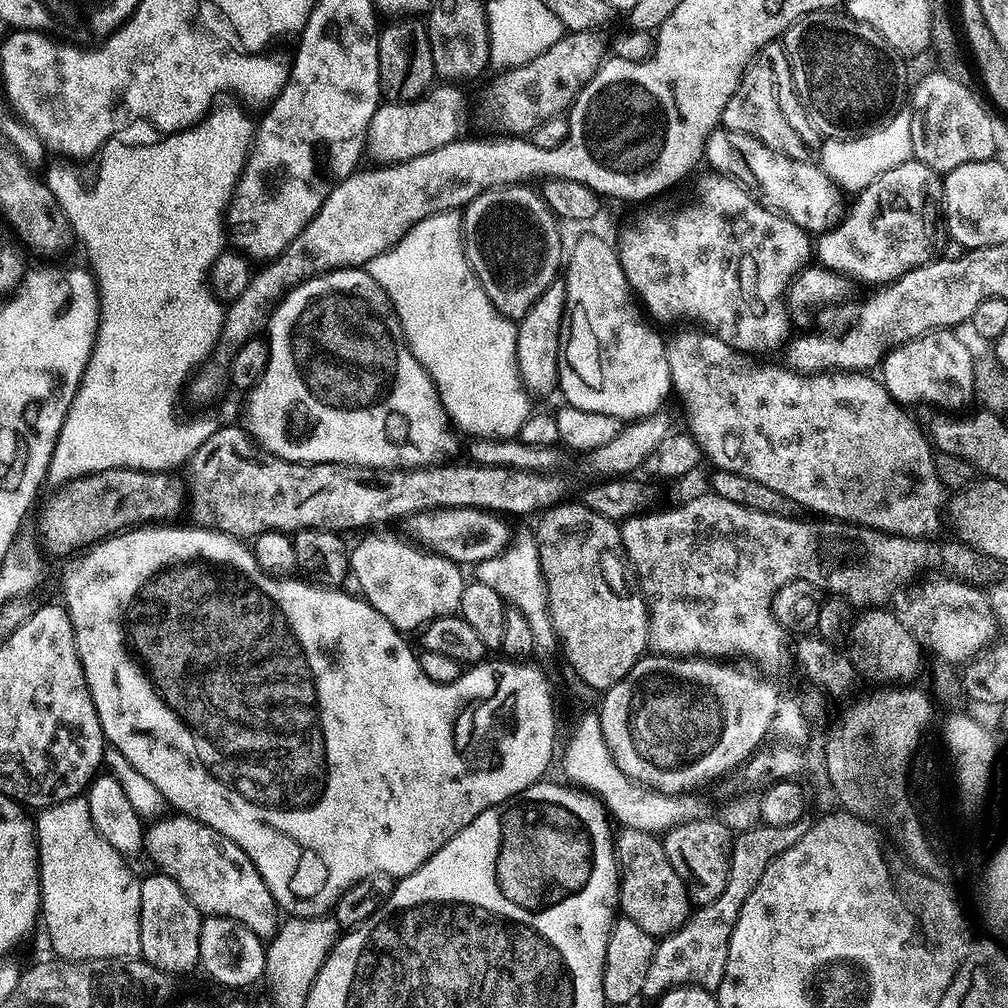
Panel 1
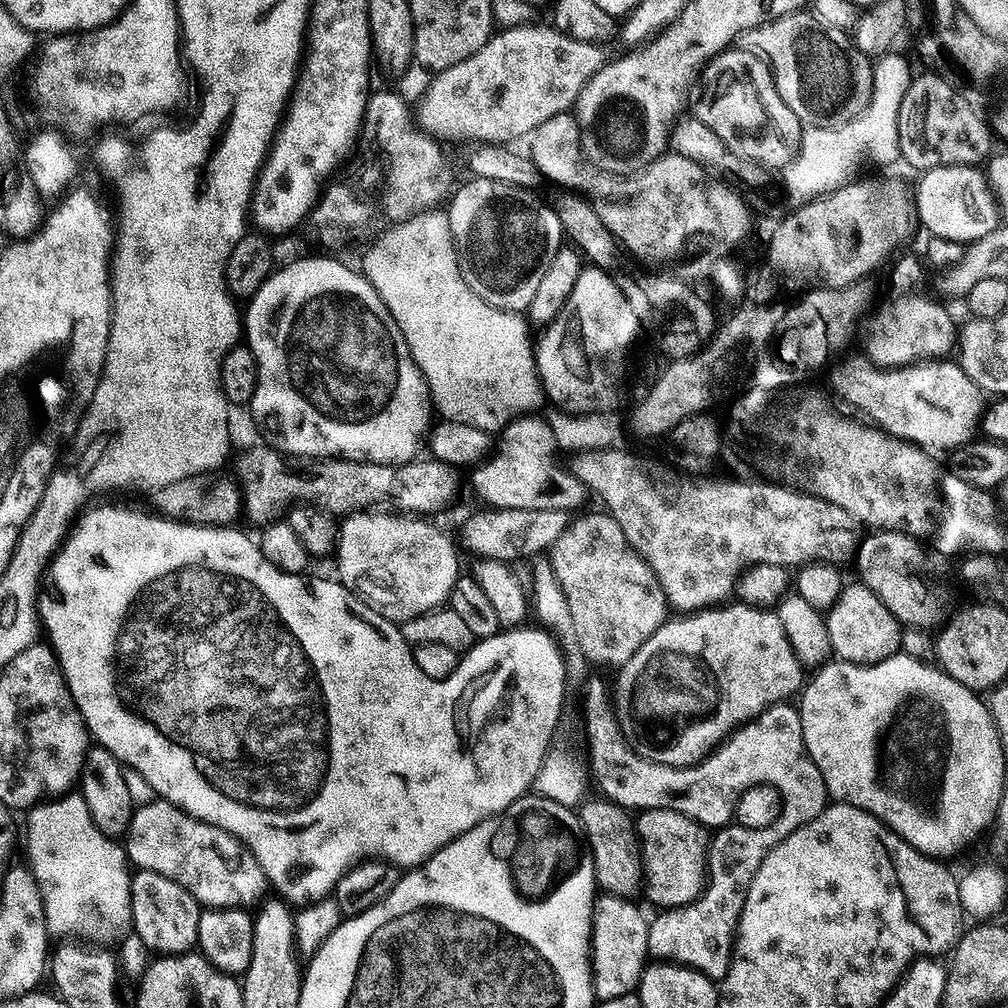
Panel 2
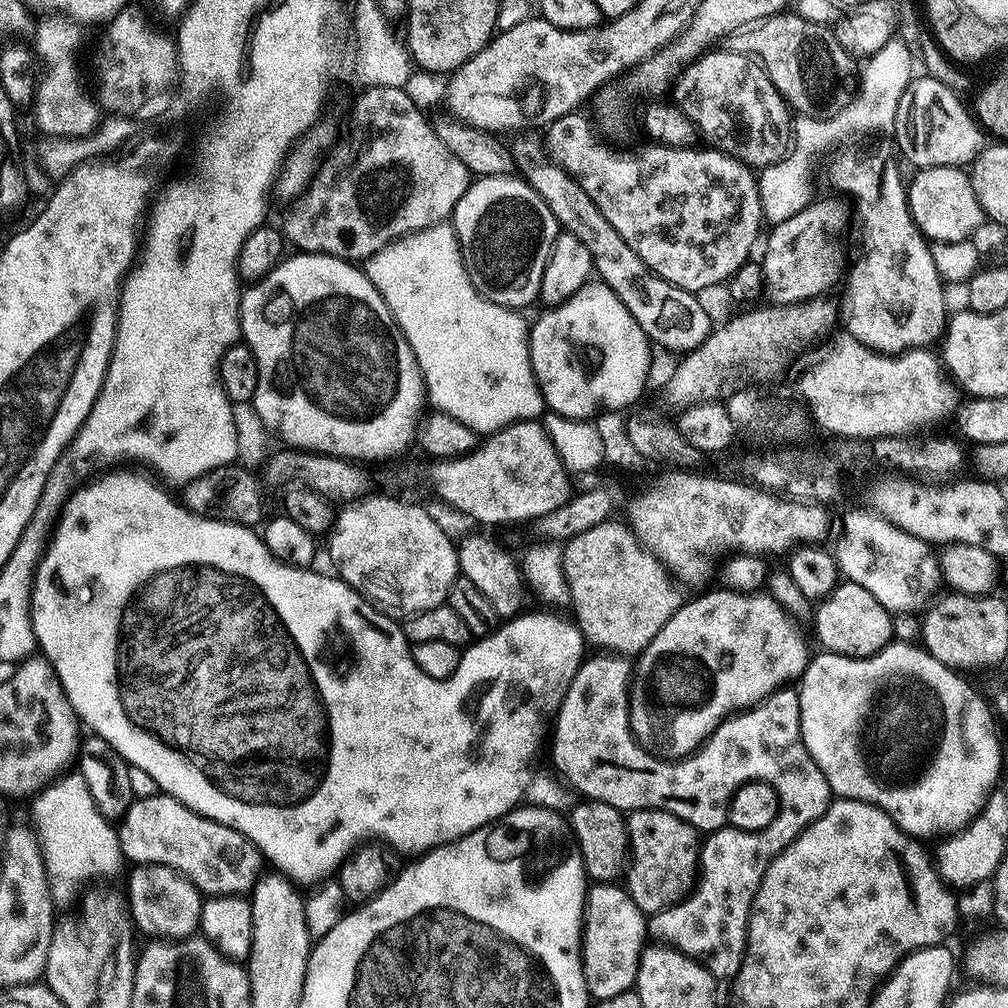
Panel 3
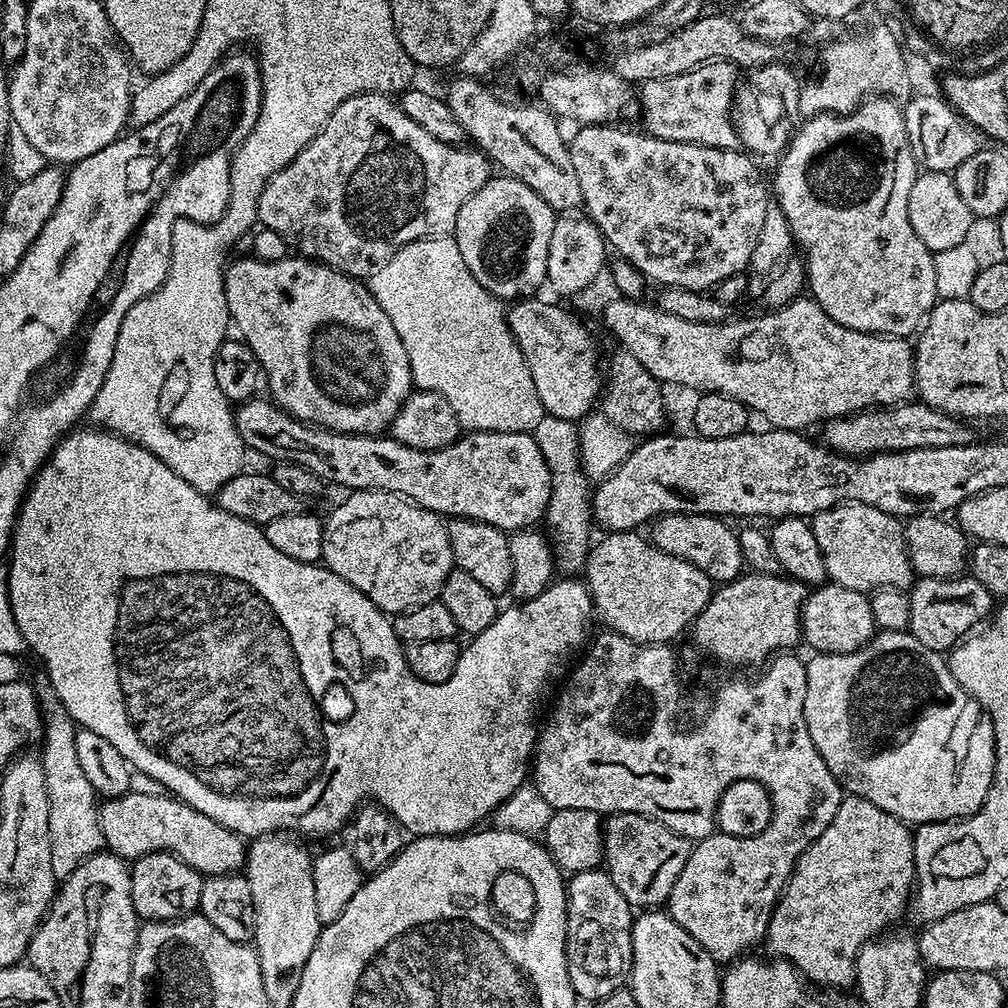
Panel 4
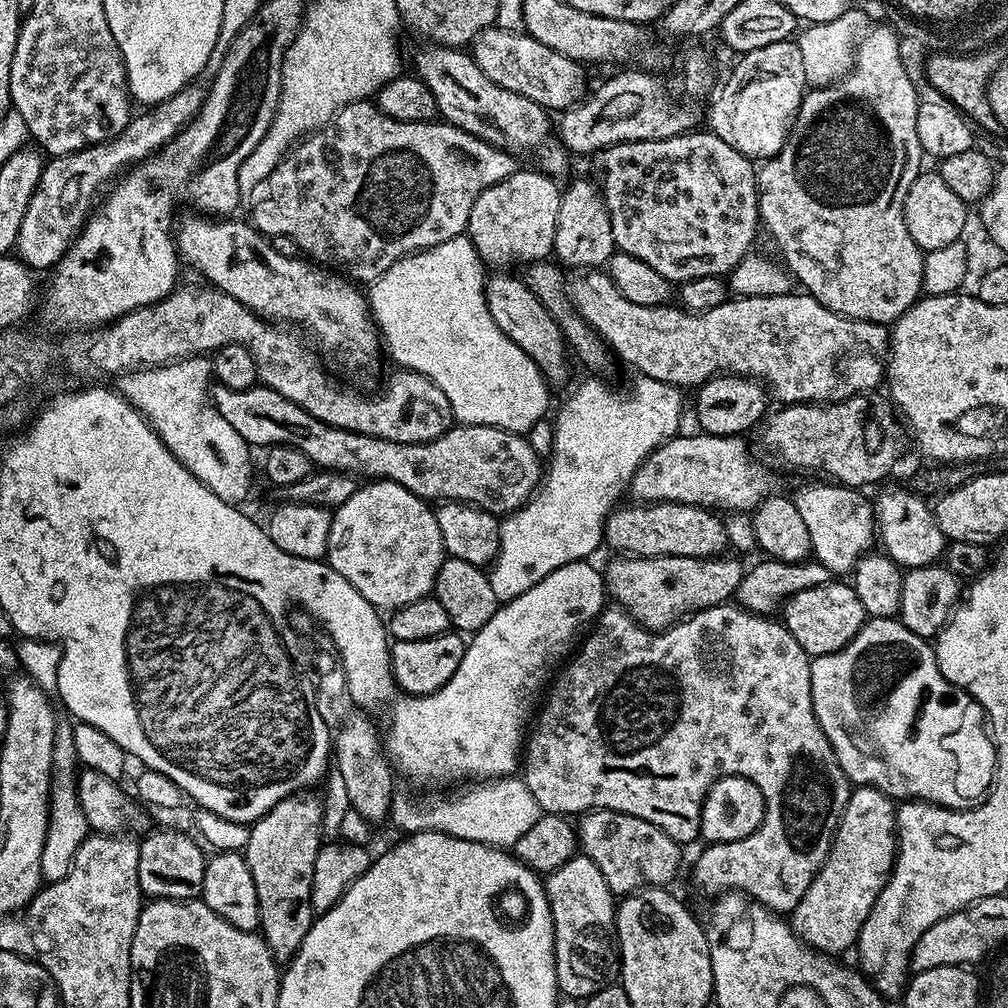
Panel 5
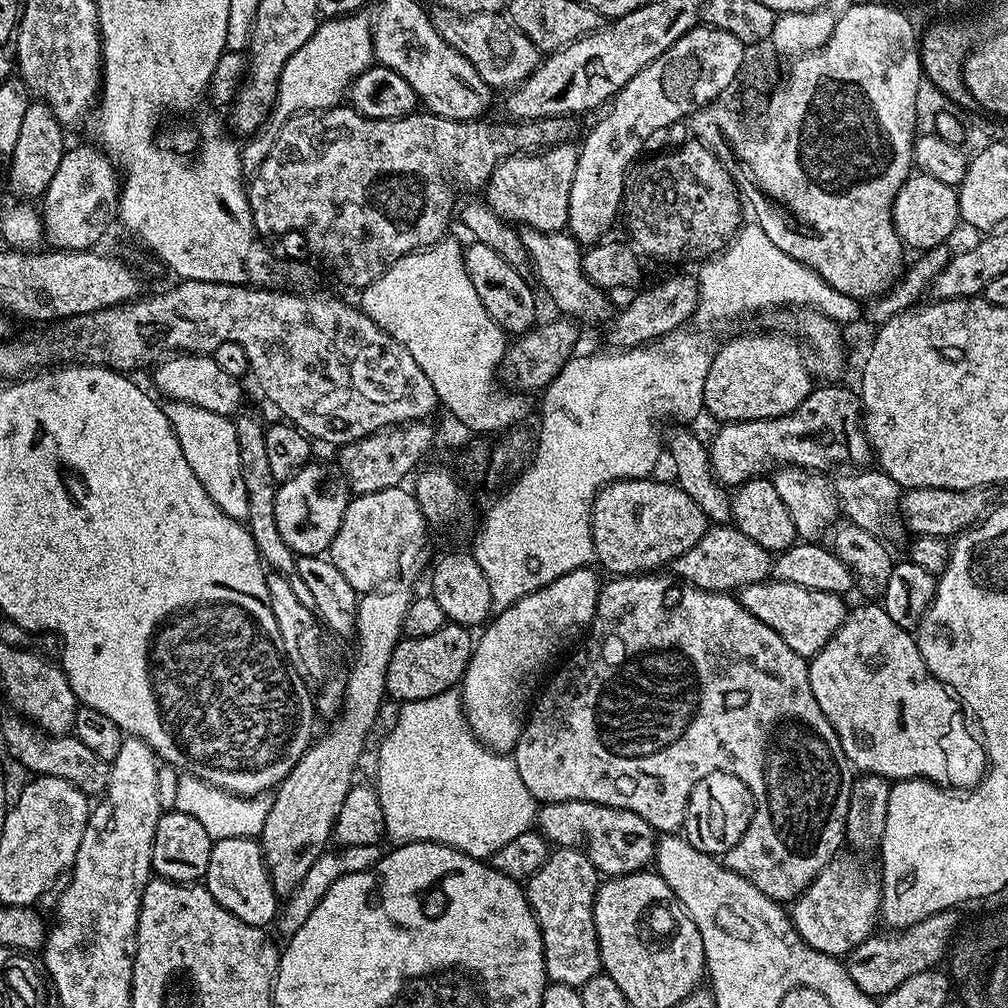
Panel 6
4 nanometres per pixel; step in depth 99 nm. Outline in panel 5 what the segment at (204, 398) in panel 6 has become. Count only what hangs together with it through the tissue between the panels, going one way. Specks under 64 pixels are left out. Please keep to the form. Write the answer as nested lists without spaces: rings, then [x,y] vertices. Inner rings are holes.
[[[213,383],[210,391],[212,394],[212,405],[218,410],[218,414],[222,414],[222,418],[226,418],[226,422],[230,422],[230,426],[234,426],[234,430],[238,430],[238,434],[242,434],[242,438],[248,445],[256,446],[256,444],[266,444],[265,446],[284,445],[286,447],[293,447],[294,450],[301,451],[302,454],[309,459],[310,464],[317,469],[327,470],[329,472],[347,472],[357,478],[368,476],[364,478],[371,478],[373,481],[392,480],[396,484],[406,486],[406,490],[410,490],[415,496],[421,496],[423,500],[429,502],[460,501],[463,504],[470,504],[474,507],[481,508],[482,511],[495,514],[507,514],[509,512],[516,512],[523,504],[527,504],[528,501],[532,499],[542,480],[541,457],[537,456],[535,450],[530,446],[530,442],[523,435],[517,432],[507,432],[504,428],[482,426],[481,424],[460,424],[459,426],[449,428],[448,432],[442,434],[438,439],[431,440],[425,444],[399,444],[398,442],[390,442],[386,438],[374,438],[361,432],[351,432],[350,430],[342,430],[338,426],[330,426],[326,422],[314,418],[314,414],[302,410],[302,406],[290,402],[290,398],[282,398],[282,394],[278,394],[278,390],[270,390],[263,386],[247,388],[246,390],[230,390],[230,386]]]

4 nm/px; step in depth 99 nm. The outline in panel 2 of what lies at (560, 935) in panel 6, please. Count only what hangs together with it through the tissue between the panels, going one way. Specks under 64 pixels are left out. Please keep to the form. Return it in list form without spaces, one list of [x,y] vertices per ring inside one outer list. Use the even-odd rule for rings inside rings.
[[[611,894],[597,895],[596,903],[592,905],[592,990],[597,1001],[609,1000],[610,998],[622,998],[633,995],[640,987],[640,978],[644,974],[648,956],[650,941],[648,930],[650,927],[649,917],[644,917],[638,909],[632,905],[631,899]]]

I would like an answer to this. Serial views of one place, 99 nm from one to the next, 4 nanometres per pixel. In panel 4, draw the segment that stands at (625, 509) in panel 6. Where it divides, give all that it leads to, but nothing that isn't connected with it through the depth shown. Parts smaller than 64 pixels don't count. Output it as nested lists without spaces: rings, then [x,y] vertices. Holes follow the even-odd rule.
[[[670,512],[651,525],[650,540],[658,550],[698,566],[717,585],[731,584],[745,571],[746,565],[737,529],[728,524],[731,523],[727,519],[703,512]]]

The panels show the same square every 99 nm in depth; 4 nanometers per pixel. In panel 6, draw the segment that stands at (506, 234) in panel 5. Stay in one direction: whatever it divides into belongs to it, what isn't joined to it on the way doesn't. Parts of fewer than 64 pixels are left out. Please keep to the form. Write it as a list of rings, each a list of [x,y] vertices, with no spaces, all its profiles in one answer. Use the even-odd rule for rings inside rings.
[[[572,142],[553,144],[535,154],[521,154],[503,160],[492,172],[486,185],[486,203],[494,214],[501,216],[513,226],[533,228],[539,232],[558,232],[568,223],[568,207],[570,206],[570,182],[574,182],[574,166],[576,165],[577,145]]]

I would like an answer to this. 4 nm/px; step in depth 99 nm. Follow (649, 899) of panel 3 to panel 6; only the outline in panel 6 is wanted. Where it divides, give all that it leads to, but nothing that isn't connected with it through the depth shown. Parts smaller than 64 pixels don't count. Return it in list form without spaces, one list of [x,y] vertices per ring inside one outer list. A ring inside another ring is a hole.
[[[585,800],[540,804],[535,827],[553,845],[587,852],[597,872],[608,878],[645,871],[656,858],[656,829],[625,808],[611,808]]]

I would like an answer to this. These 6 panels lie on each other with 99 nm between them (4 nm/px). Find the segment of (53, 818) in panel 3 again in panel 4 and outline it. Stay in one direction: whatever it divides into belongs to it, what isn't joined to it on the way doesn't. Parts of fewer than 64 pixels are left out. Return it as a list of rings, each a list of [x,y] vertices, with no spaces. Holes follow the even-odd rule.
[[[40,670],[34,679],[34,687],[40,714],[44,717],[42,763],[50,802],[50,862],[54,866],[54,874],[58,878],[66,878],[83,860],[105,847],[99,822],[98,793],[92,789],[90,778],[86,778],[82,762],[78,762],[78,725],[66,710],[62,698],[58,698],[58,690],[54,690],[47,671]]]

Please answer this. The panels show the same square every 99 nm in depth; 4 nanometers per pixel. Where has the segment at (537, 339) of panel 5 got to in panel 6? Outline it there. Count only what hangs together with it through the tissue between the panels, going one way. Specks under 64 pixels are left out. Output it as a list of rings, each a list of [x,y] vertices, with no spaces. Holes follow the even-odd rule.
[[[469,243],[464,248],[464,265],[466,274],[470,274],[470,282],[474,282],[474,290],[478,290],[478,298],[482,298],[482,306],[494,318],[498,327],[508,334],[523,334],[537,323],[536,296],[532,293],[529,281],[502,254],[490,250],[485,244]]]

